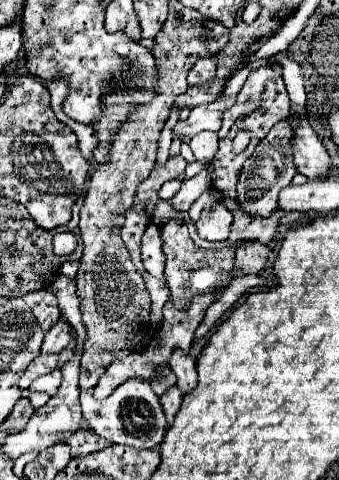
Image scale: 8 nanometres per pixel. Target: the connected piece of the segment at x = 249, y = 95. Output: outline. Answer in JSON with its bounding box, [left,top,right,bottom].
[218,64,282,136]

